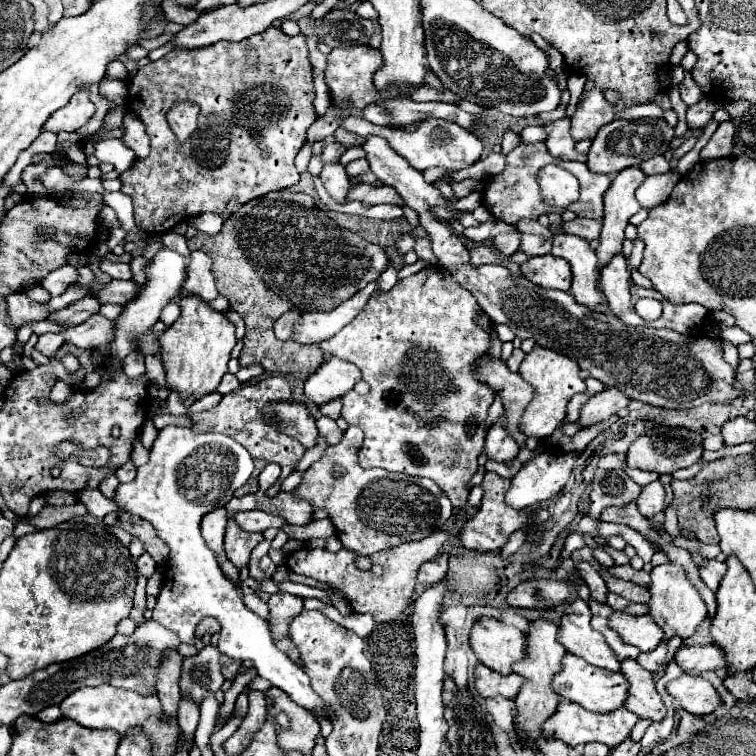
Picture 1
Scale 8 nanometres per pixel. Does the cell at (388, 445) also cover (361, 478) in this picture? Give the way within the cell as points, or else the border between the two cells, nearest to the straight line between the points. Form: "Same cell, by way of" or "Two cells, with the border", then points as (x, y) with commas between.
Two cells, with the border (348, 426), (356, 425), (363, 430), (364, 439), (358, 452), (358, 462), (363, 469), (381, 468), (413, 477), (432, 479)

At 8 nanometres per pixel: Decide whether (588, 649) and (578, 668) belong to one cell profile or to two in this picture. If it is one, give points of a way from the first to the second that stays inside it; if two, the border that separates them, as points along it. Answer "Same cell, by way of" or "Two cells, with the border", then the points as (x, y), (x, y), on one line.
Two cells, with the border (566, 652), (582, 657), (587, 663), (595, 665), (595, 667), (620, 672)

